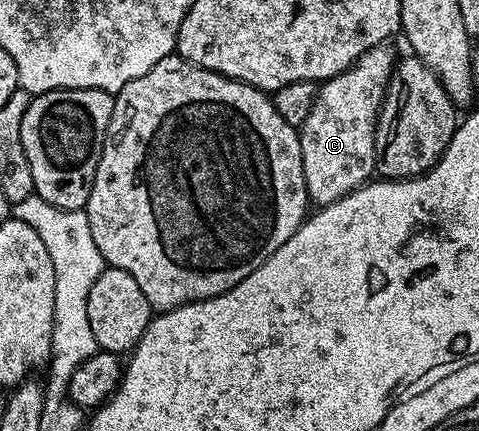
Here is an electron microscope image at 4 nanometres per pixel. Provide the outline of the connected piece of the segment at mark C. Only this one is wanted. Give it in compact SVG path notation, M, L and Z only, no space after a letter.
M379 44L363 50L345 70L325 79L317 87L310 114L298 130L306 197L313 205L315 202L315 207L333 205L371 181L375 173L374 133L378 112L396 69L396 57L385 48Z

